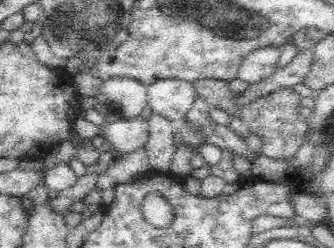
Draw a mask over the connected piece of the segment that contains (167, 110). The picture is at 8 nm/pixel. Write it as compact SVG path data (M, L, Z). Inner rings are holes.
M157 80L146 88L153 114L173 123L184 121L196 100L194 84L183 80Z

